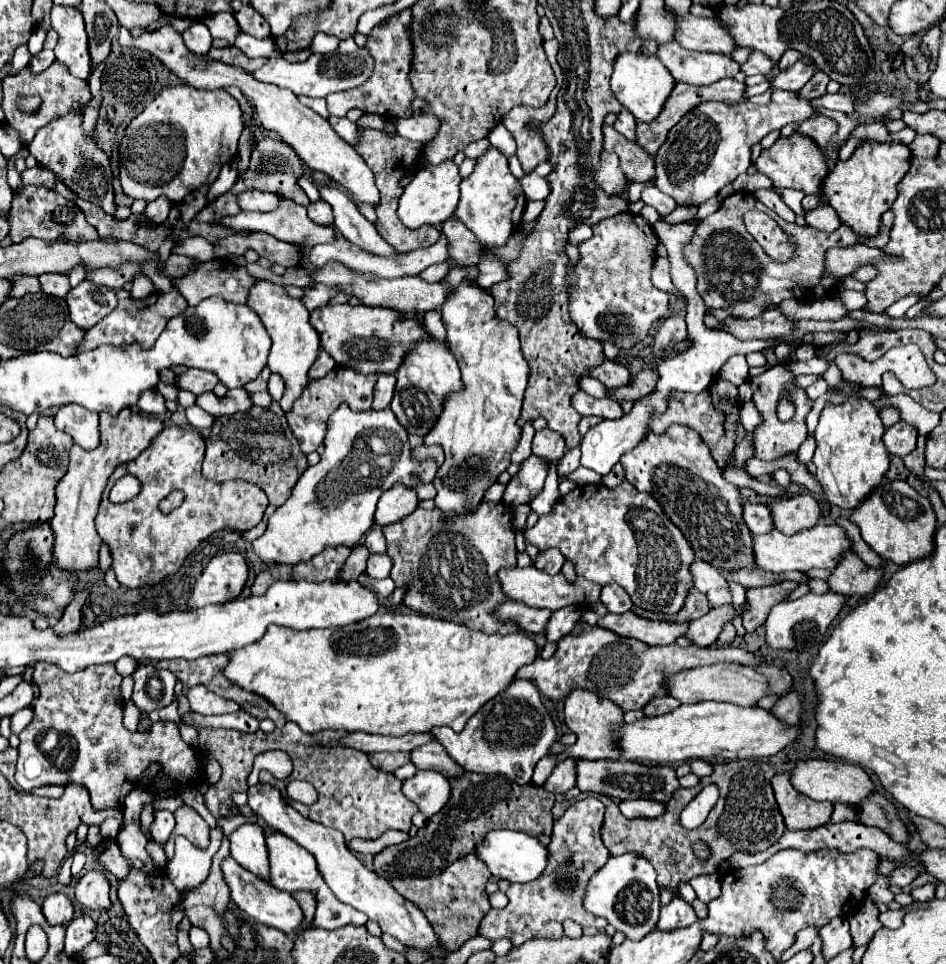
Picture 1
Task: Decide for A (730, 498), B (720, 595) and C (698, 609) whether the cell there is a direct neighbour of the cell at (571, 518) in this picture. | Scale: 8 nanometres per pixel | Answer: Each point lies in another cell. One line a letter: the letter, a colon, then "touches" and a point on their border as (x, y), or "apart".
A: touches (665, 515)
B: touches (691, 573)
C: touches (685, 600)

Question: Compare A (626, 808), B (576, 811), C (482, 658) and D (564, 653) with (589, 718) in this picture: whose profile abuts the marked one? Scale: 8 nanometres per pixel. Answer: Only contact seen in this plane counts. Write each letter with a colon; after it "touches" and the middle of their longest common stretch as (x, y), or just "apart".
A: apart
B: apart
C: apart
D: touches (598, 694)

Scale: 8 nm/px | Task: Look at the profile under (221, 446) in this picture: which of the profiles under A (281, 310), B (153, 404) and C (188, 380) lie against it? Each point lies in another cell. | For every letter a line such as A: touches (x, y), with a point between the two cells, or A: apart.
A: touches (280, 407)
B: apart
C: apart

